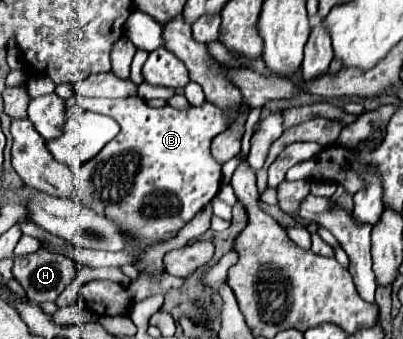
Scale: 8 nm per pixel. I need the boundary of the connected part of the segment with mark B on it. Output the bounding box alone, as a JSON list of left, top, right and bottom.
[71,96,229,252]

